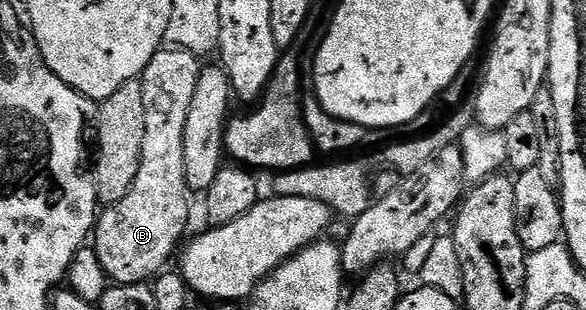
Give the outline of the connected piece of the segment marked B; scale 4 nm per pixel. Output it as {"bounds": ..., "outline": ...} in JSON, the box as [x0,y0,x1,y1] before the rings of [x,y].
{"bounds":[94,49,201,284],"outline":[[[161,49],[146,65],[140,79],[146,101],[146,141],[142,143],[142,161],[138,177],[134,177],[134,185],[130,185],[130,193],[126,193],[122,201],[105,206],[99,212],[94,228],[94,246],[98,261],[102,261],[102,269],[106,269],[113,284],[148,283],[155,280],[156,276],[169,266],[168,258],[172,254],[175,256],[181,246],[180,238],[188,227],[188,214],[192,211],[191,205],[188,204],[190,192],[184,160],[186,113],[190,113],[190,101],[194,101],[201,66],[201,60],[188,51]]]}

